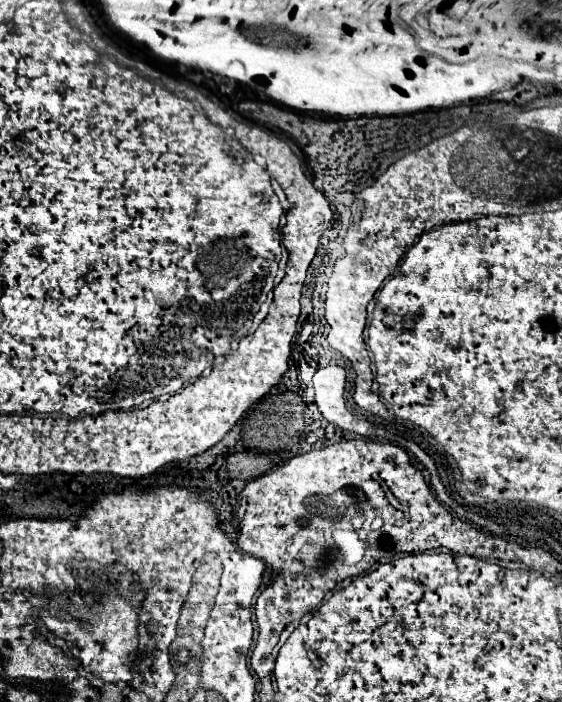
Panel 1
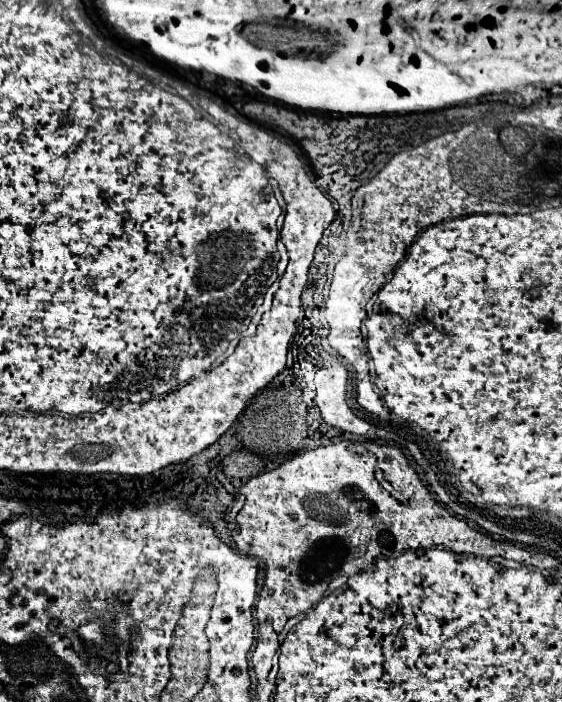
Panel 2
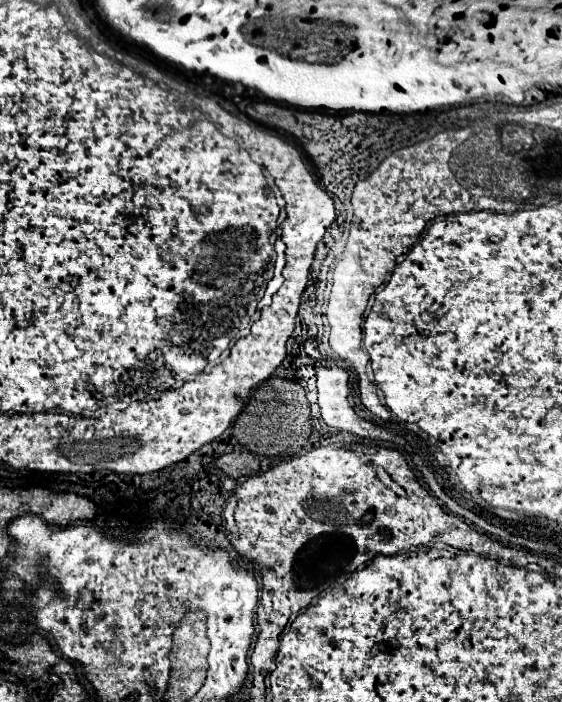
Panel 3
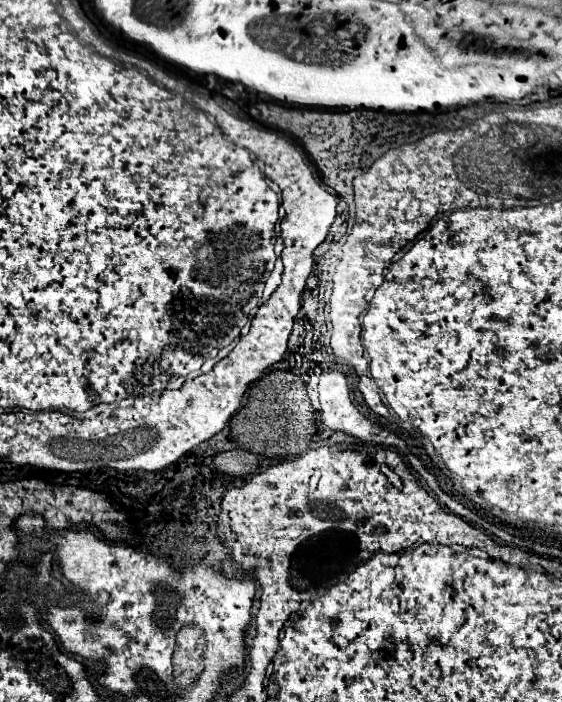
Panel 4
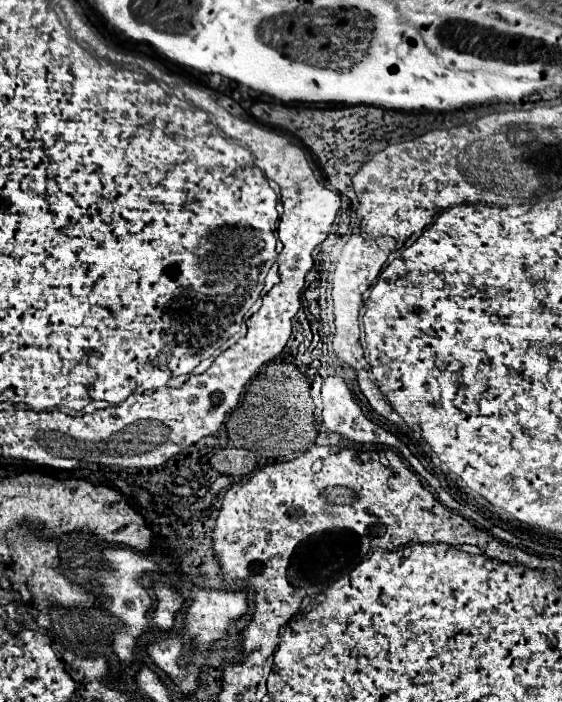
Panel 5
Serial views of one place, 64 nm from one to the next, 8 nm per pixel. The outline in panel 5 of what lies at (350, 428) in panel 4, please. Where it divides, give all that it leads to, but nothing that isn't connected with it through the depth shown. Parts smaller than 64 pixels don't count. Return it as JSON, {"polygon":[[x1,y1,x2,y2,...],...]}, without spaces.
{"polygon":[[326,376,326,382,322,384,322,404,322,422,328,430,360,444,386,446,386,430,362,414,360,406,354,402,346,382,340,376]]}

